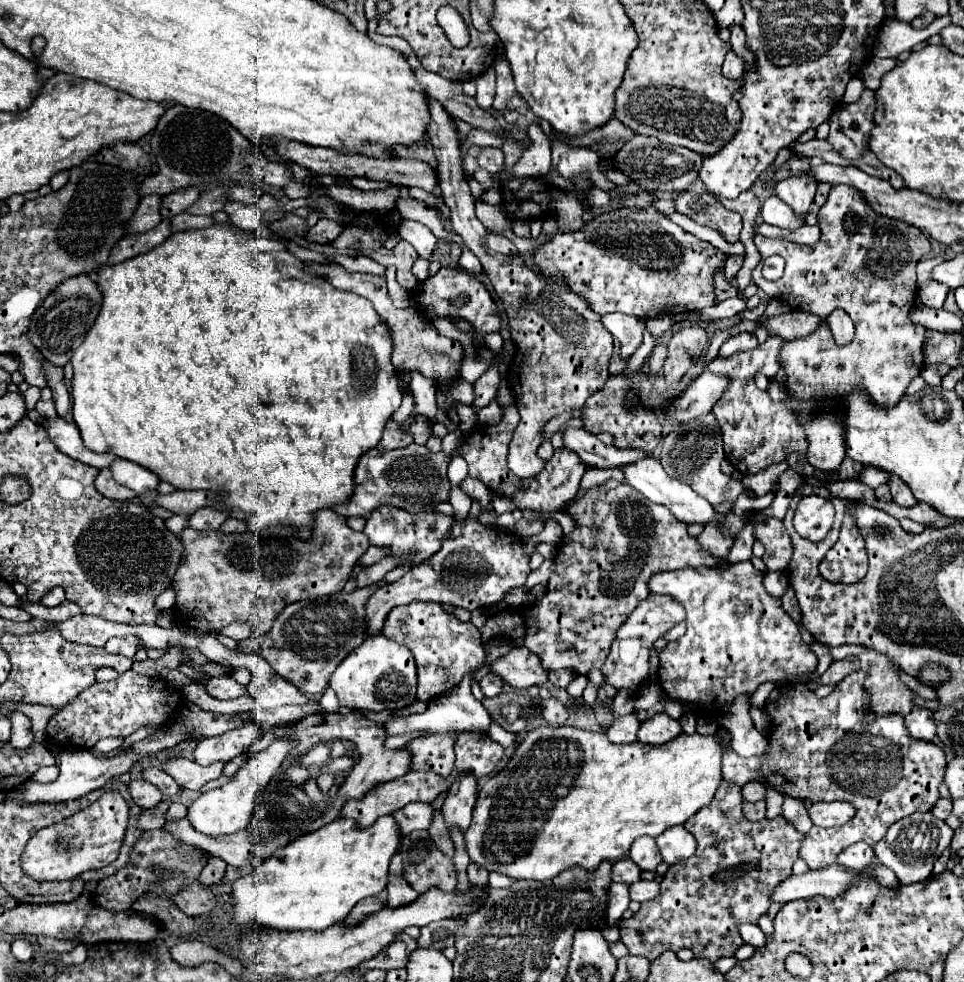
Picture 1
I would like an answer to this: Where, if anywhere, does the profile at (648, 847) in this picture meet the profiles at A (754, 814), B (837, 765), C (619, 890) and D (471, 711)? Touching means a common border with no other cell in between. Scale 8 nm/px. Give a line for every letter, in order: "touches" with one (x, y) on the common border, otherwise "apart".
A: apart
B: apart
C: apart
D: apart

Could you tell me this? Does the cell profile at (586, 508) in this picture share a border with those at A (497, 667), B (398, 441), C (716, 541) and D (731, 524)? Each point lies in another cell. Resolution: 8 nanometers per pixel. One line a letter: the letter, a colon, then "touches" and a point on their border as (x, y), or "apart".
A: touches (535, 654)
B: apart
C: touches (700, 546)
D: touches (657, 503)

